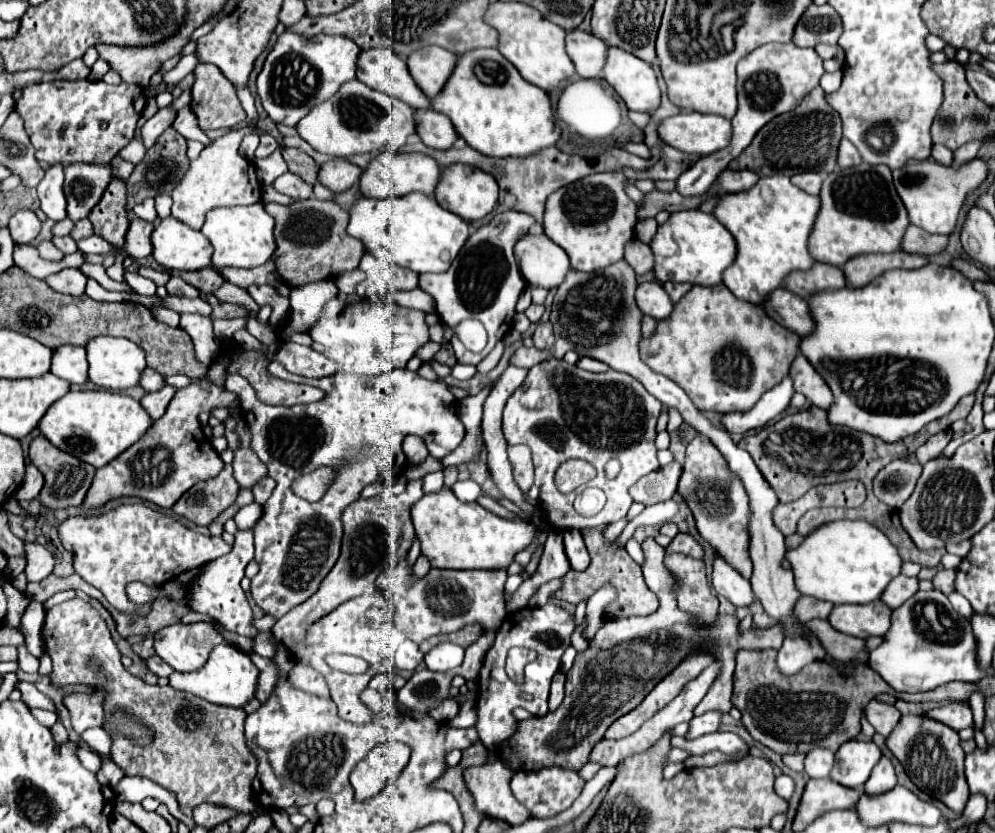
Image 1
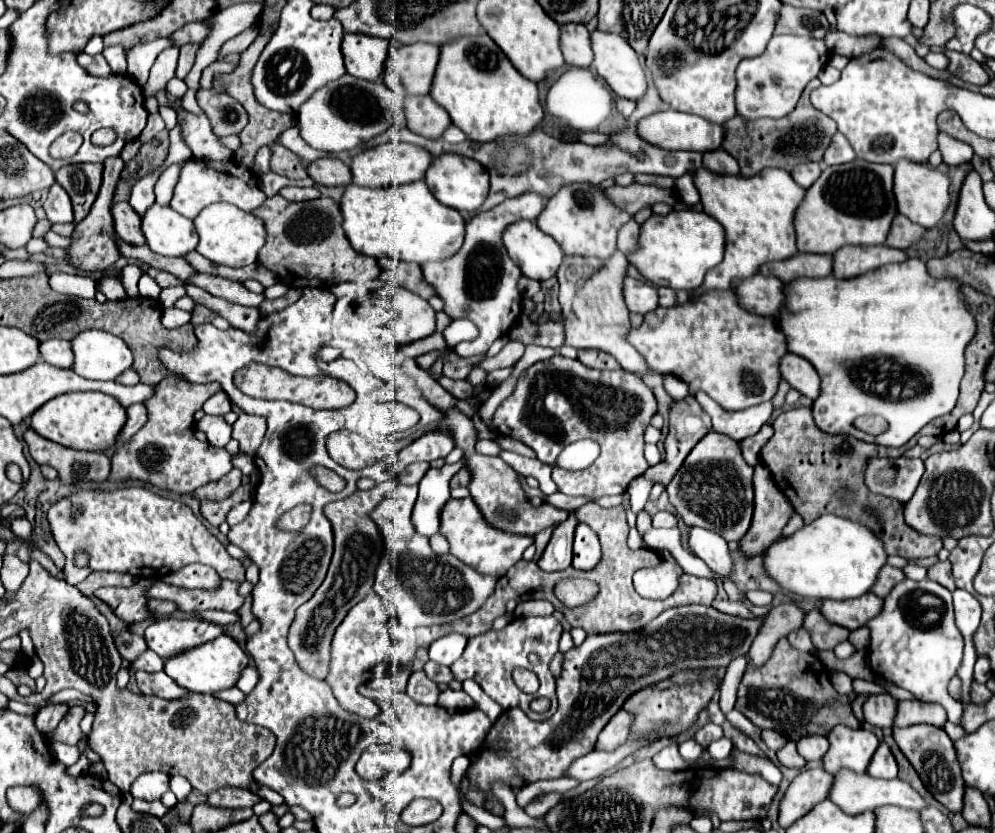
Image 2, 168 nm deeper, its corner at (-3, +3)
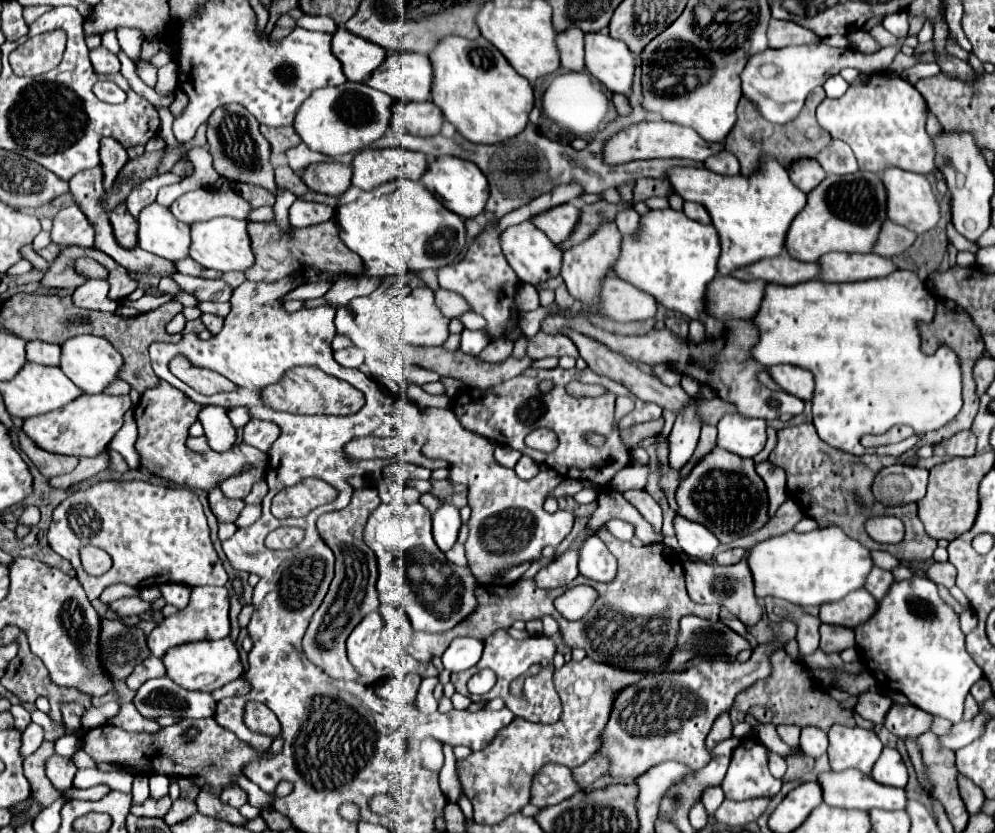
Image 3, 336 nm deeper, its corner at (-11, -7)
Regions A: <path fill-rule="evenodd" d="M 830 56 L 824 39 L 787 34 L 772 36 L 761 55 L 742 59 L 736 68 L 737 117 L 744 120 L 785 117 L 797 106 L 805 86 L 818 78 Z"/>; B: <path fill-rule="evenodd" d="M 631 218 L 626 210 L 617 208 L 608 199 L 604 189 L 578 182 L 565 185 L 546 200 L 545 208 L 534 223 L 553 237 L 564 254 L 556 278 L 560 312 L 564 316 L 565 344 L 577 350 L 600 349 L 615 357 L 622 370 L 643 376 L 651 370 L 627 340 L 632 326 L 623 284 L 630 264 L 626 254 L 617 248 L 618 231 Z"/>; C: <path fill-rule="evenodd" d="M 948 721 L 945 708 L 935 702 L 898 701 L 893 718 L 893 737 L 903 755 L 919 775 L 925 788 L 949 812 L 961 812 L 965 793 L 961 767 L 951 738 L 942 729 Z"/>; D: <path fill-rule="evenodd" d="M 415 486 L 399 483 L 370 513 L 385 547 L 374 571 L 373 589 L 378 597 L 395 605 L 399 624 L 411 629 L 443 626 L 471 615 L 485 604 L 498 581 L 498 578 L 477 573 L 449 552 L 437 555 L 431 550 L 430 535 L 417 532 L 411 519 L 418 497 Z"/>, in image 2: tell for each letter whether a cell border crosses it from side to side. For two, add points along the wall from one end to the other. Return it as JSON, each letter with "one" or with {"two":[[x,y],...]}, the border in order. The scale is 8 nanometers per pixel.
{"A":"one","B":{"two":[[617,250],[605,260],[593,256],[564,255]]},"C":{"two":[[892,728],[918,723],[928,723],[941,728]]},"D":"one"}

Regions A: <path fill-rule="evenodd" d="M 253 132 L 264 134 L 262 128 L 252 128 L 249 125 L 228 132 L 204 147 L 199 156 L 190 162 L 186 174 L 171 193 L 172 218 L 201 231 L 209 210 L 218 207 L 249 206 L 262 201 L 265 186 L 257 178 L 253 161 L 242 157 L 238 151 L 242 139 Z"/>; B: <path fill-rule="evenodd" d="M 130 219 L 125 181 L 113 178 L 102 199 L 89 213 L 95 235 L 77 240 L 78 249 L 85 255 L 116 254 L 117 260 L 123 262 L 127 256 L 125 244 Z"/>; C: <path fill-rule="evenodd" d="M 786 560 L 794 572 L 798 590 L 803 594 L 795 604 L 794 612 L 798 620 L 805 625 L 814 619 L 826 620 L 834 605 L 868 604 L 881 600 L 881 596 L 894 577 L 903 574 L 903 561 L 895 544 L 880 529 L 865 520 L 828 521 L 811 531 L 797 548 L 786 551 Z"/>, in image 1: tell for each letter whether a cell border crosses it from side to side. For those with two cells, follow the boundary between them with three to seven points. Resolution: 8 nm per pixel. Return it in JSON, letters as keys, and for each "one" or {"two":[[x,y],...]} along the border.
{"A":"one","B":{"two":[[94,235],[99,235],[114,245],[124,247]]},"C":{"two":[[803,595],[806,594],[824,599],[833,605]]}}

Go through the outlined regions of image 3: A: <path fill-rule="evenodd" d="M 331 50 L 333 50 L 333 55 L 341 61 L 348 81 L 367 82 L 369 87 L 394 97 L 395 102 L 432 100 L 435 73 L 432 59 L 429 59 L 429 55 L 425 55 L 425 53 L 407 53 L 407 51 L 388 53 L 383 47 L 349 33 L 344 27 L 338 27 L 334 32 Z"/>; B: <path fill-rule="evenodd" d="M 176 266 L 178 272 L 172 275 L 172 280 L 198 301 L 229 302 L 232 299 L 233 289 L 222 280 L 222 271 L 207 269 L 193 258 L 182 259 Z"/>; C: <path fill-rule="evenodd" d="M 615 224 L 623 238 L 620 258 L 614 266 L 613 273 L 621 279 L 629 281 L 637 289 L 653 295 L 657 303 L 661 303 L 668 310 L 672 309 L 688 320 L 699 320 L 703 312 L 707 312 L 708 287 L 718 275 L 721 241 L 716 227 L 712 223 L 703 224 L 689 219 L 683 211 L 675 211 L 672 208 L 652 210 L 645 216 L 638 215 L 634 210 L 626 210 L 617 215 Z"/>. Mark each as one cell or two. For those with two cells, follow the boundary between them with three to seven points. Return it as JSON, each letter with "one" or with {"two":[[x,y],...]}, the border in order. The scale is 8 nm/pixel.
{"A":{"two":[[388,53],[377,67],[366,81]]},"B":{"two":[[178,272],[209,279],[221,279]]},"C":{"two":[[640,216],[639,226],[633,236],[623,237]]}}

